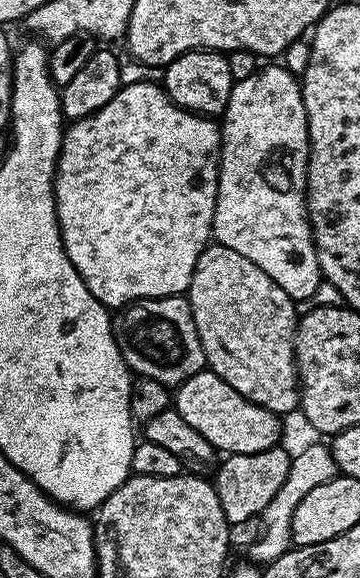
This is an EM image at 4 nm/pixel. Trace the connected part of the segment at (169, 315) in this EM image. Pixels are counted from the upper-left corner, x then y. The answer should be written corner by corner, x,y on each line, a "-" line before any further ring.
185,296
143,297
140,301
131,301
113,314
112,324
126,365
139,377
177,387
207,368
204,347

